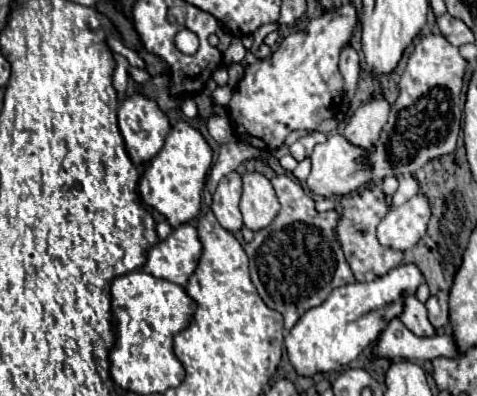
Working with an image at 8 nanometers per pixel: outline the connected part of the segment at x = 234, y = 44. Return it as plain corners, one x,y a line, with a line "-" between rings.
234,37
228,49
223,53
223,63
240,63
245,57
247,50
238,37

